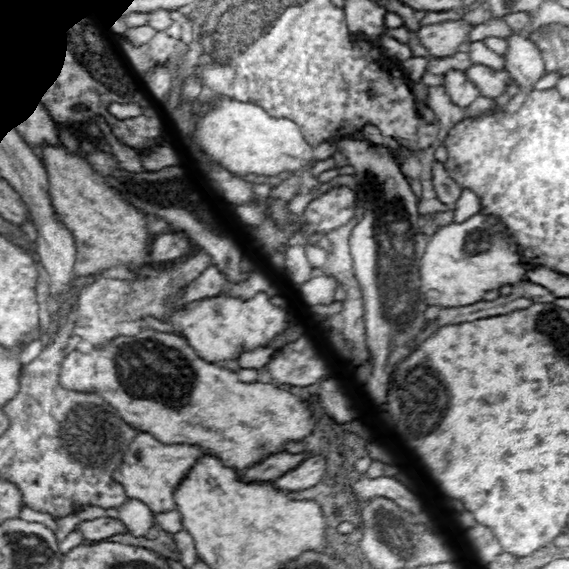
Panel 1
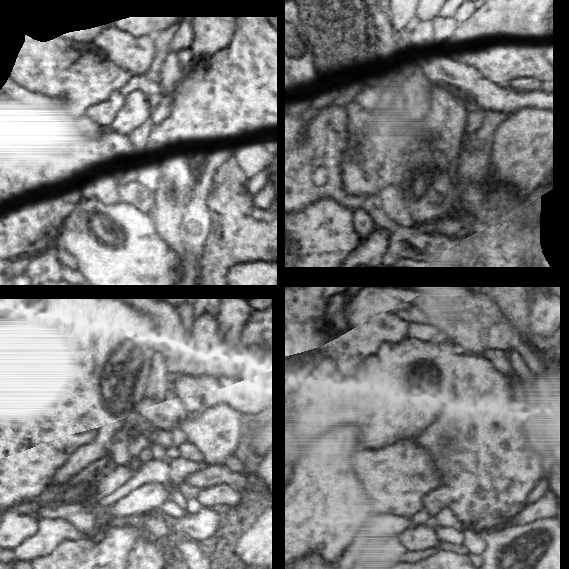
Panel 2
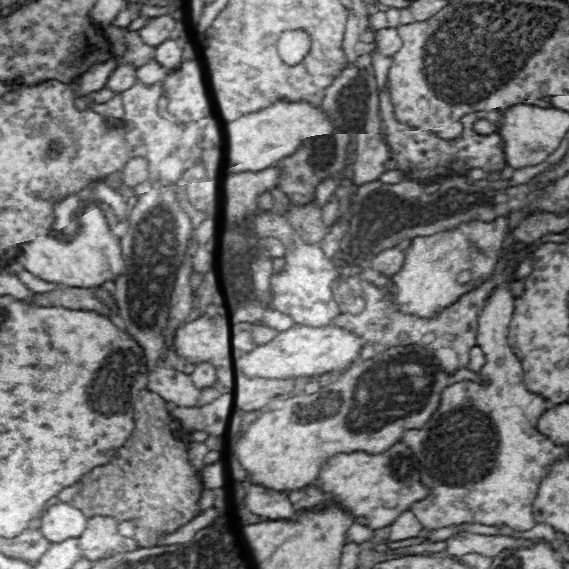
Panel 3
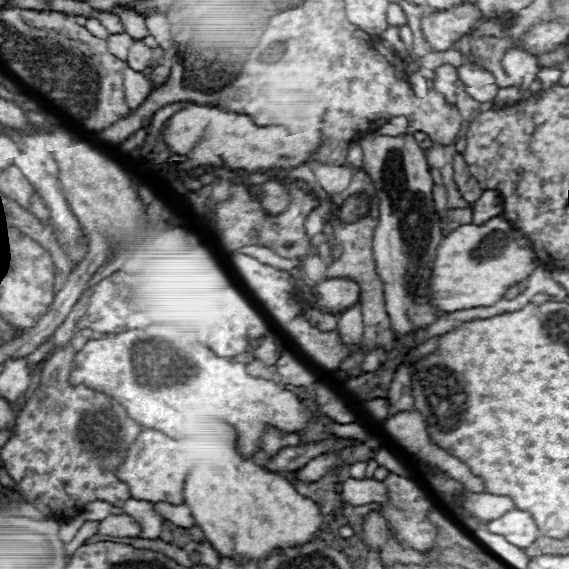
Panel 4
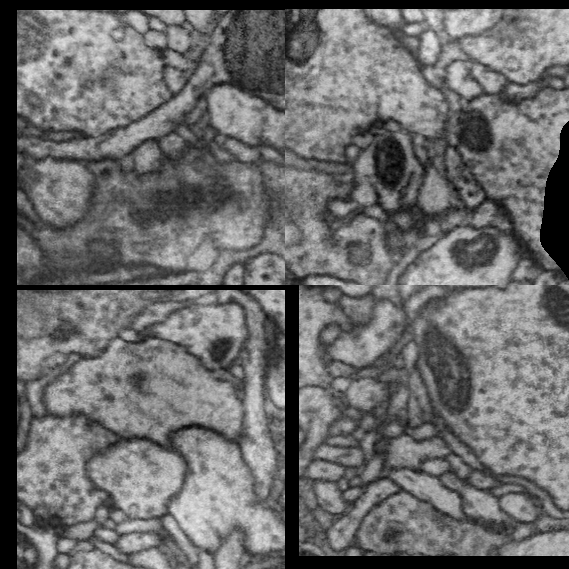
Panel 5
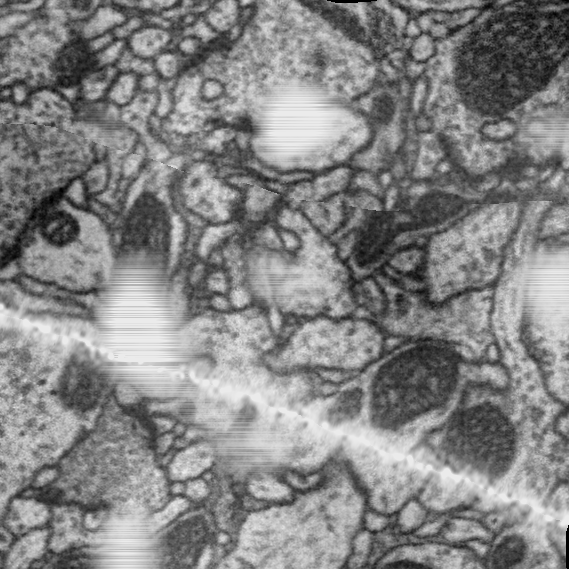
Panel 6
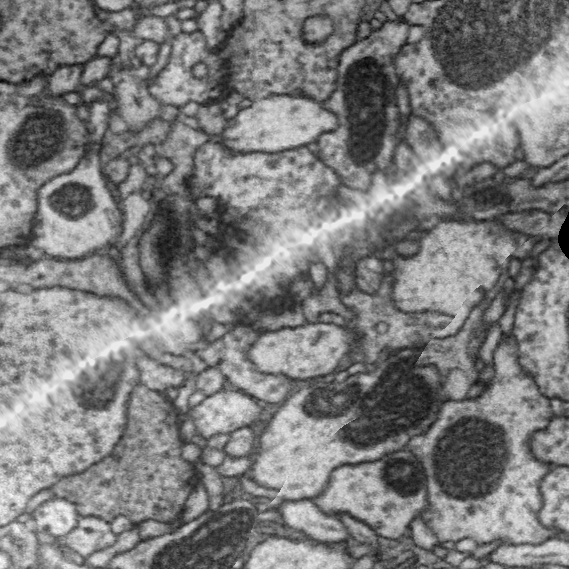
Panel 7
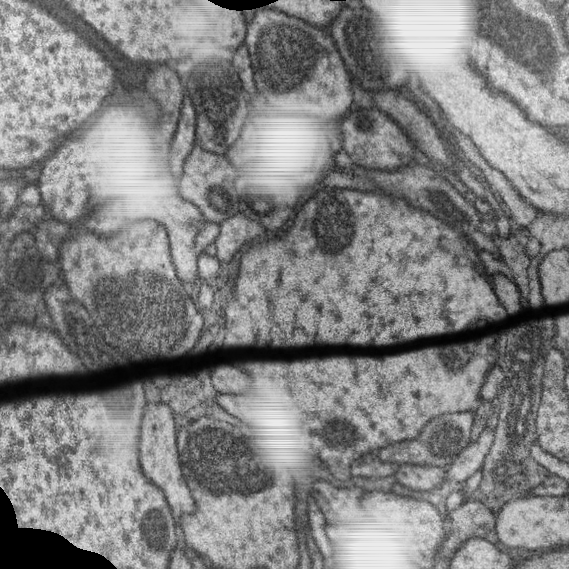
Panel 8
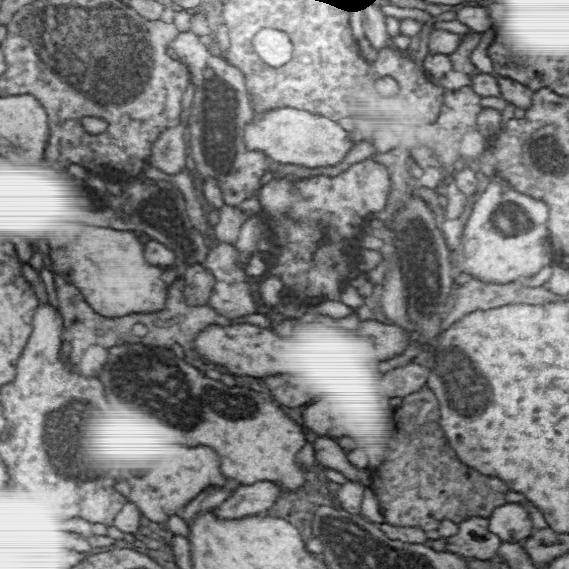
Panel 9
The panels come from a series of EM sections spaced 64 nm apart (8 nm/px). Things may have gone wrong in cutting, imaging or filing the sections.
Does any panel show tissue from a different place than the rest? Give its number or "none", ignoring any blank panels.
8

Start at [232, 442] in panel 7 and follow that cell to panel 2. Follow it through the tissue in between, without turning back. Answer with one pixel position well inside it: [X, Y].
[148, 497]

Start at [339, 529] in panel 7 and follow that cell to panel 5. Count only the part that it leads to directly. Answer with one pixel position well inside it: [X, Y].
[319, 470]

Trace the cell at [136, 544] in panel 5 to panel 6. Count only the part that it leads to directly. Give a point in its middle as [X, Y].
[457, 530]

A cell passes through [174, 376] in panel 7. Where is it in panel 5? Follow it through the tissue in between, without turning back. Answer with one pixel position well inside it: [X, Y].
[366, 394]

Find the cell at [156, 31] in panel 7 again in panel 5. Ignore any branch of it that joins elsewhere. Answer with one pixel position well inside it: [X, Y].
[471, 21]

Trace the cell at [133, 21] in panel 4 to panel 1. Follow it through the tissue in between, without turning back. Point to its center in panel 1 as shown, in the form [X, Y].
[160, 20]

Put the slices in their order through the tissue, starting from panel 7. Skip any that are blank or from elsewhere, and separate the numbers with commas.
7, 9, 3, 6, 1, 4, 2, 5

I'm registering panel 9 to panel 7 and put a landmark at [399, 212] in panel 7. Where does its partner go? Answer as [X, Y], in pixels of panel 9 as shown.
[166, 219]

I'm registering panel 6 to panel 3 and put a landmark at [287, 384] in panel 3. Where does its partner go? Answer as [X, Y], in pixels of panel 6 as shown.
[303, 382]

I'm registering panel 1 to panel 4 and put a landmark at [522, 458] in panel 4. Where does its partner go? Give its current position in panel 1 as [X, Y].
[491, 468]

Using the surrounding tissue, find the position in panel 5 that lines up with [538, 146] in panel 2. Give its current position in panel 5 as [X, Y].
[57, 197]

